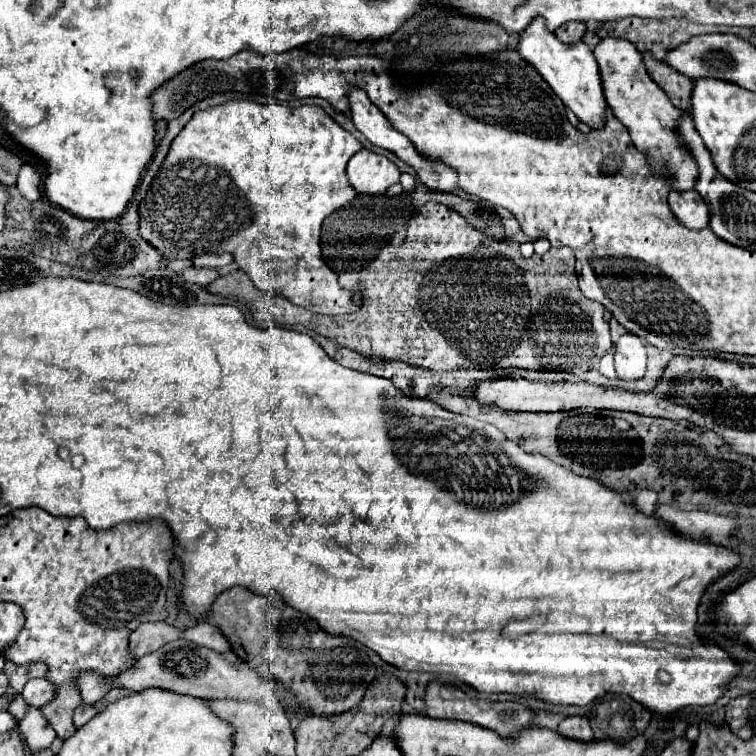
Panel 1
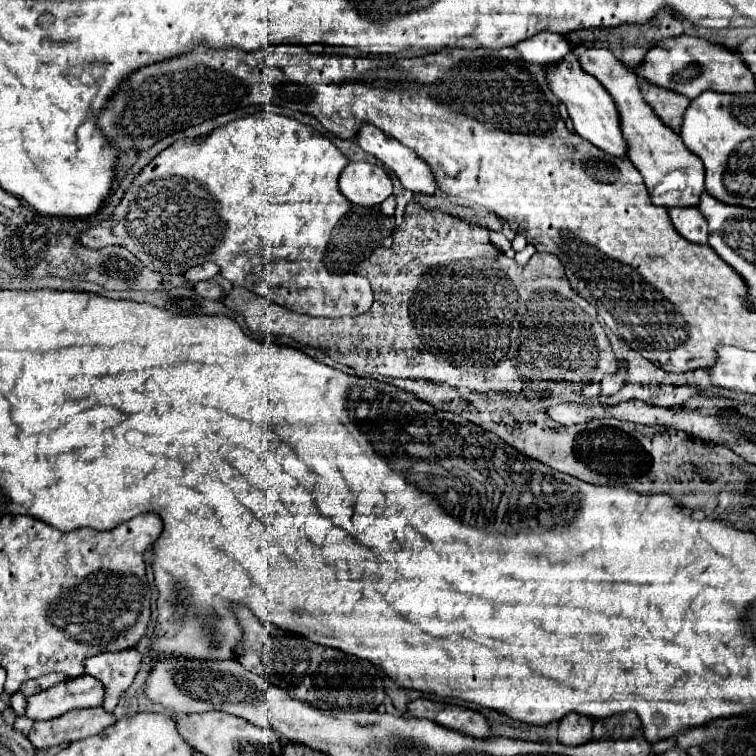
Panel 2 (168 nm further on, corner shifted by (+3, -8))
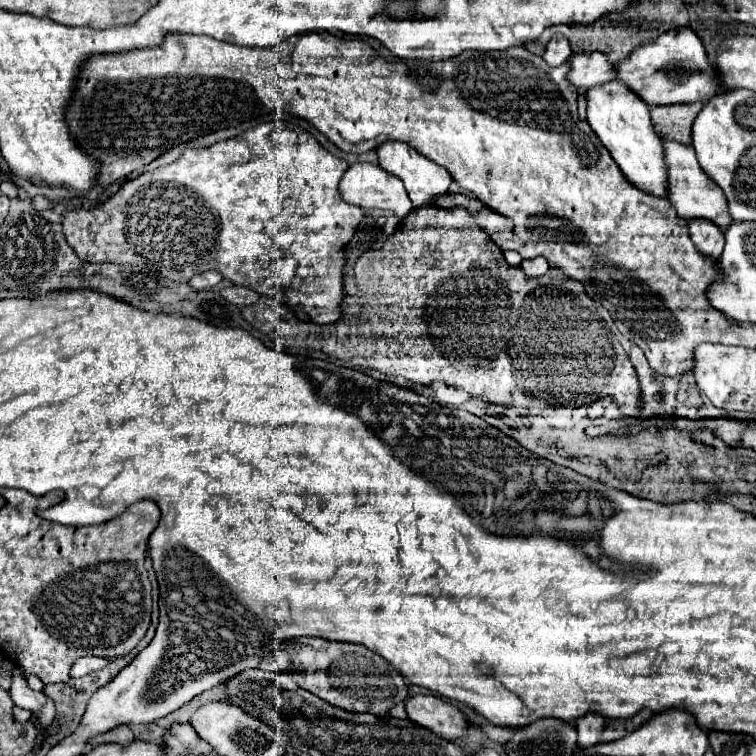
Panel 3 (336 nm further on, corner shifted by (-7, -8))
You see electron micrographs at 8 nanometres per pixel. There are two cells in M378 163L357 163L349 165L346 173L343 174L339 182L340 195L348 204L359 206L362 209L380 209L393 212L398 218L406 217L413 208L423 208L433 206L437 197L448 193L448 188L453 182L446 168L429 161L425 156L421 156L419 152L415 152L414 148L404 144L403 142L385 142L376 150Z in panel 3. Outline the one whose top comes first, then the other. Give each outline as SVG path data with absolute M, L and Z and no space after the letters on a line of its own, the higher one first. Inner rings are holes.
M385 142L376 150L378 165L390 174L394 174L402 180L403 185L412 202L413 208L423 208L433 206L437 197L448 193L448 188L453 182L446 168L429 161L425 156L421 156L419 152L415 152L414 148L404 144L403 142Z
M357 163L349 165L339 182L340 195L348 204L362 209L380 209L393 212L398 218L406 217L413 209L410 197L402 180L383 170L378 163Z

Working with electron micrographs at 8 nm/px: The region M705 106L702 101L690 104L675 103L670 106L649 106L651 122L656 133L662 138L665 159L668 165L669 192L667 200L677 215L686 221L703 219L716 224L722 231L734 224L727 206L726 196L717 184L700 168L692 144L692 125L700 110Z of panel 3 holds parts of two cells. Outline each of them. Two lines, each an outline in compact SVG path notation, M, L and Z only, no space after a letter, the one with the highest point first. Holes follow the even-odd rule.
M702 101L649 106L651 122L662 141L674 141L688 146L692 144L693 122L704 106Z
M663 141L665 159L668 165L669 192L667 200L677 215L686 221L703 219L716 224L722 231L734 224L727 206L726 196L717 184L700 168L694 148L674 141Z

